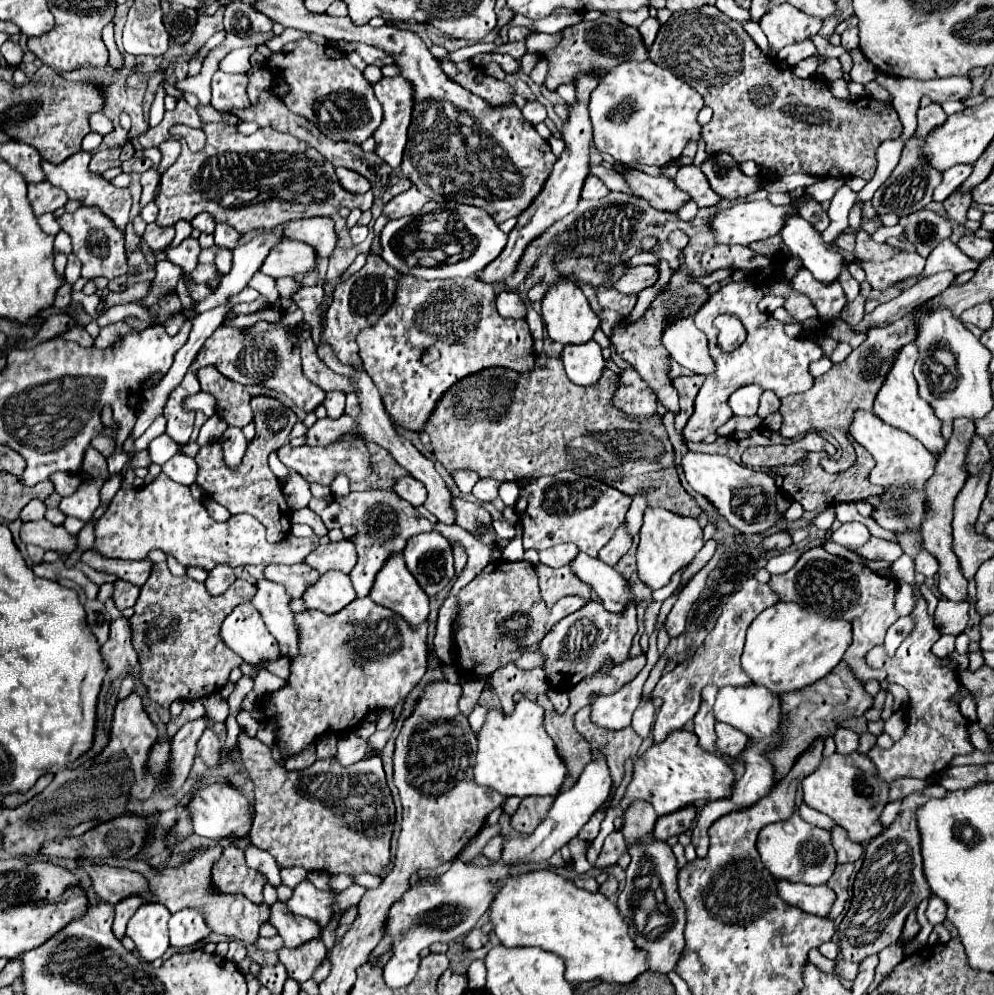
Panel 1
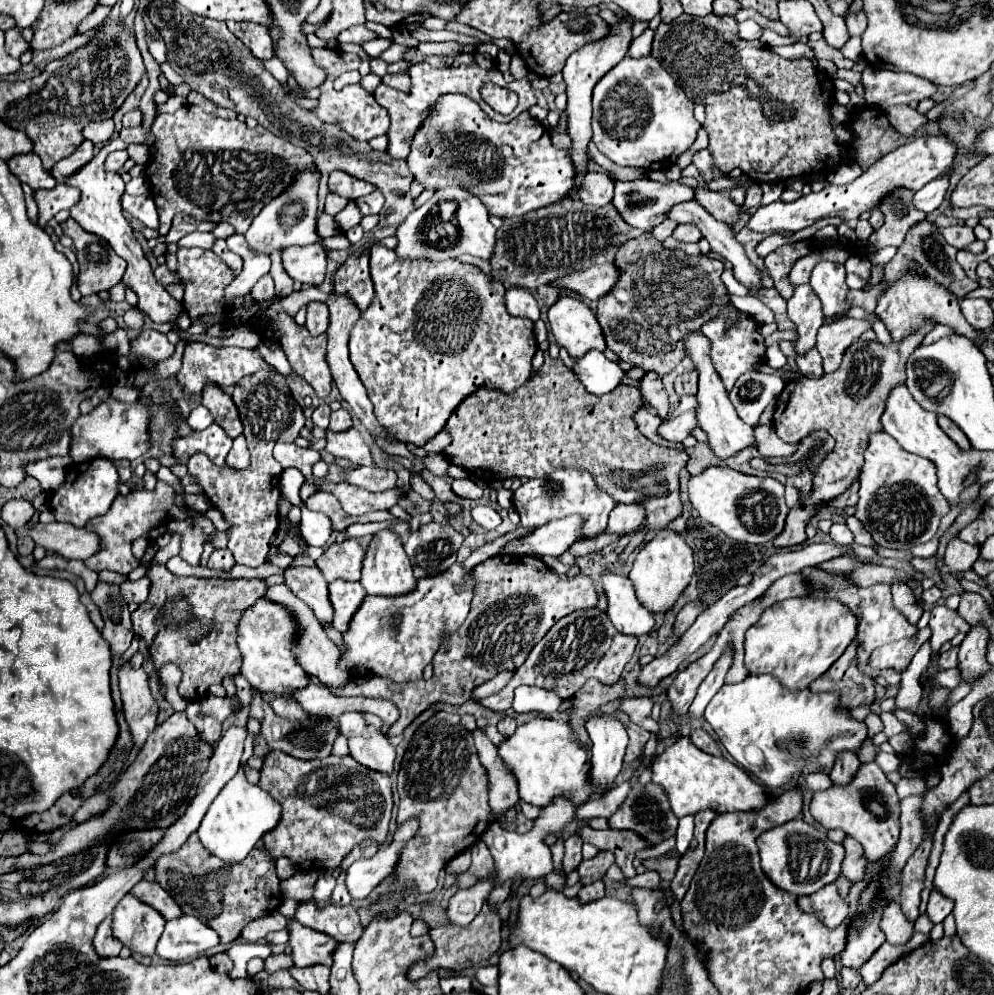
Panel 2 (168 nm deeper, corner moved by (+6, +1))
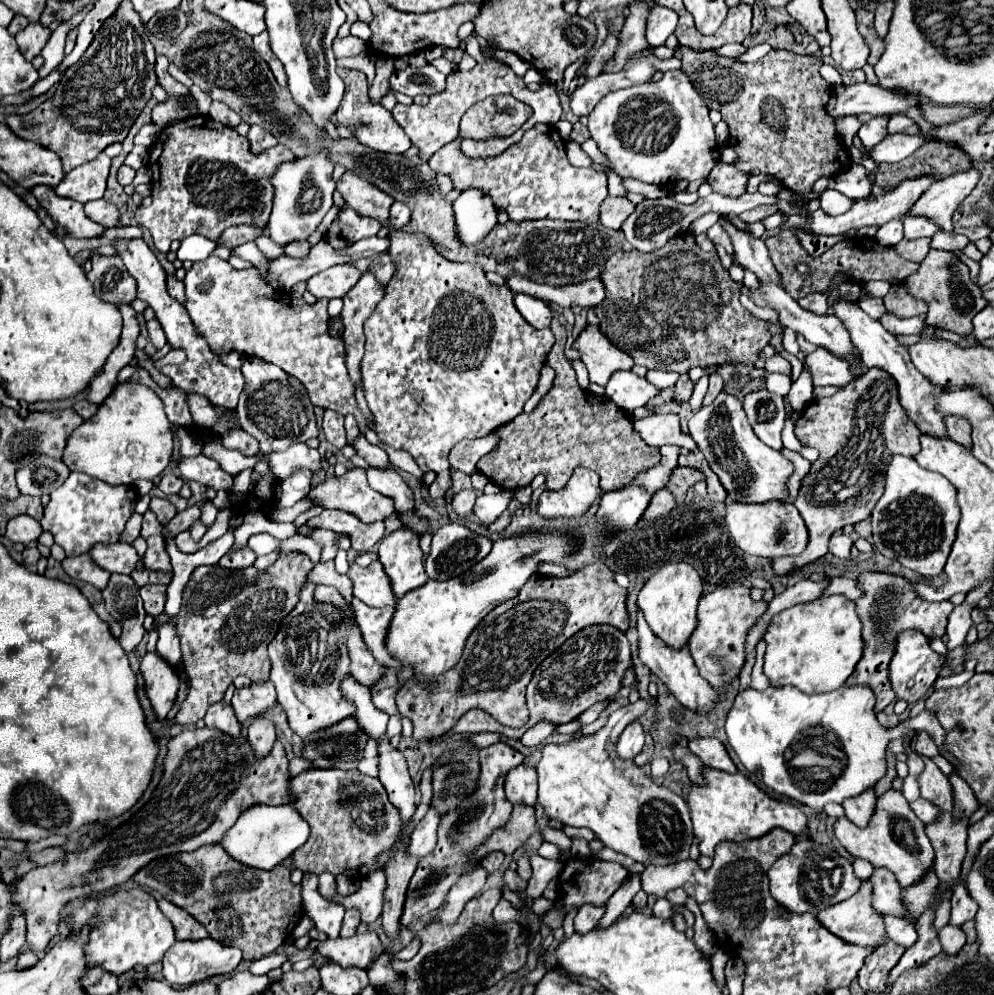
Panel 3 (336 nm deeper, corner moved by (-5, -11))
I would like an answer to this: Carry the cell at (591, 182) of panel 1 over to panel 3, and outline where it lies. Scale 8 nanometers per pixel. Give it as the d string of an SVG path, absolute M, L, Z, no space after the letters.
M607 196L607 200L603 202L603 212L599 222L611 230L621 230L623 222L629 218L633 210L635 210L635 204L631 204L627 198Z

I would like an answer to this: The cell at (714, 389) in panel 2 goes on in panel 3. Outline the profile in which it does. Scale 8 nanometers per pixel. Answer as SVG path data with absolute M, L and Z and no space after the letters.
M721 392L711 406L703 406L699 414L693 414L689 420L689 434L703 452L711 470L719 476L729 502L765 504L775 500L783 504L789 500L787 480L795 470L793 464L781 452L775 452L759 442L737 398Z

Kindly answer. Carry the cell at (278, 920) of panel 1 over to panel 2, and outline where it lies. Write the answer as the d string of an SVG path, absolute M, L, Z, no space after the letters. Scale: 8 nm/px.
M294 918L288 920L286 926L290 938L288 944L292 948L290 956L296 966L308 966L308 964L326 964L330 966L330 954L336 946L336 940L324 932L314 932L312 928L306 928L298 924Z

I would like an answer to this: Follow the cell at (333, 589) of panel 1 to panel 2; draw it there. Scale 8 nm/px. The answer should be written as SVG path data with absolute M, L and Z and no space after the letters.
M334 580L328 584L328 598L334 608L334 618L332 626L340 632L344 632L344 624L352 618L352 612L360 606L360 600L364 600L366 592L360 588L358 582L348 582L348 580Z

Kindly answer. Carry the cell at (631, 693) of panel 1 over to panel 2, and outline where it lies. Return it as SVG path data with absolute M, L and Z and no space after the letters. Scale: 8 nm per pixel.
M636 696L636 698L622 698L618 712L624 712L630 716L630 720L650 732L658 732L658 722L650 720L652 702L648 696Z

